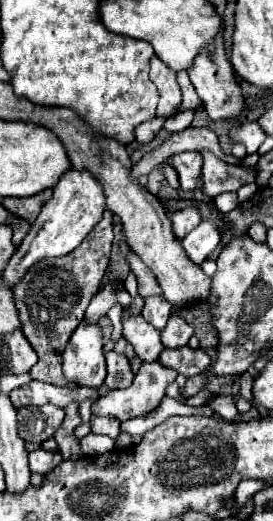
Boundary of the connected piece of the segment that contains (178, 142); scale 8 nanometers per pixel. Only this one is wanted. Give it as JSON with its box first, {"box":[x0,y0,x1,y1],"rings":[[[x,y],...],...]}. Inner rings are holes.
{"box":[134,128,242,178],"rings":[[[186,128],[182,132],[172,134],[170,138],[166,138],[156,150],[148,152],[142,156],[140,162],[134,164],[134,178],[140,178],[144,174],[150,174],[158,164],[166,162],[172,154],[184,152],[184,150],[210,150],[212,154],[228,164],[238,164],[242,159],[226,155],[218,144],[218,136],[214,130],[210,128]]]}

